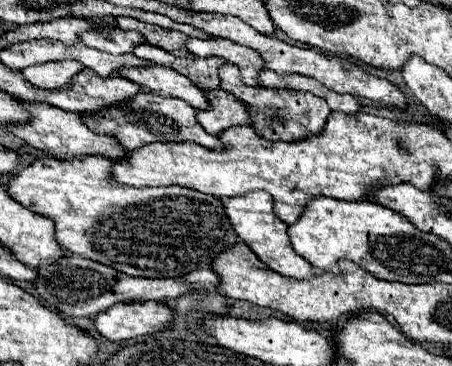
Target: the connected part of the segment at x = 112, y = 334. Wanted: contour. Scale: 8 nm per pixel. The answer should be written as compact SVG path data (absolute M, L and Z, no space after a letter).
M118 302L94 318L98 334L108 340L130 340L144 334L156 334L172 322L172 310L160 302Z

